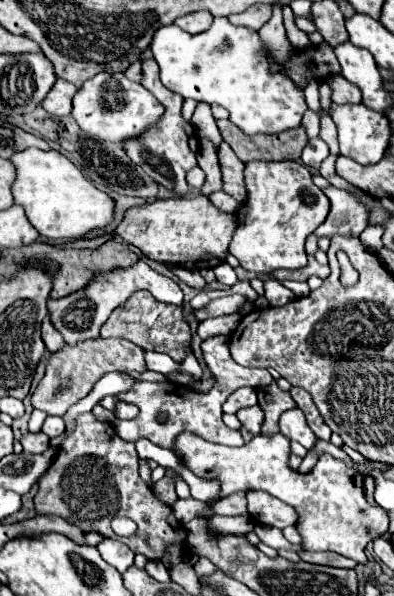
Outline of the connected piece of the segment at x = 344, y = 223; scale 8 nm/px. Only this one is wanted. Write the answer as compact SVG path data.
M329 186L323 192L331 200L331 212L327 220L315 230L315 236L361 236L361 232L367 228L367 208L357 202L355 196L335 186Z

